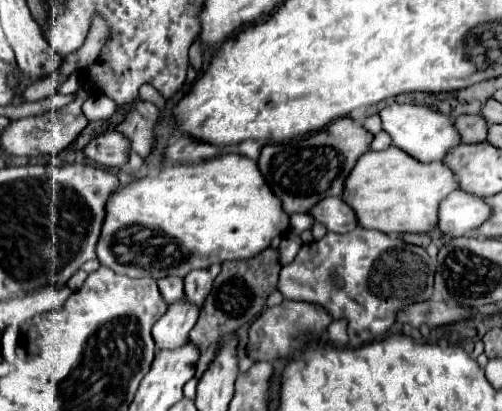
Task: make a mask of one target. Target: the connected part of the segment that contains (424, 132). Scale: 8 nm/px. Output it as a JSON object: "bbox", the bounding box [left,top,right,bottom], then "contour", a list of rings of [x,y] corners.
{"bbox":[379,104,461,162],"contour":[[[391,104],[391,106],[383,108],[379,112],[379,116],[381,116],[381,126],[391,136],[393,146],[401,148],[403,152],[409,152],[409,156],[413,156],[415,160],[421,160],[421,162],[443,160],[443,156],[461,142],[457,130],[453,126],[453,118],[433,112],[425,106]]]}

